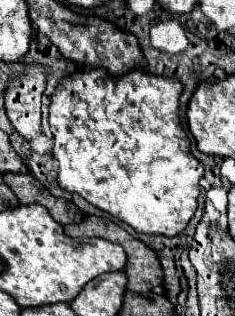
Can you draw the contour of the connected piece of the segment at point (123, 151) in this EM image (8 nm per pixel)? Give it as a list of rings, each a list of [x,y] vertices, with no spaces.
[[[84,69],[84,71],[76,71],[76,73],[64,77],[50,97],[50,129],[54,135],[54,151],[52,153],[54,153],[56,161],[60,163],[58,185],[66,191],[82,195],[88,203],[118,217],[122,223],[130,225],[134,231],[140,231],[146,235],[166,235],[166,237],[174,237],[174,235],[182,233],[186,229],[188,221],[192,219],[196,205],[198,205],[200,179],[204,175],[204,165],[190,153],[190,141],[182,129],[180,115],[178,115],[180,93],[182,93],[182,83],[176,77],[160,77],[160,75],[146,73],[142,69],[132,69],[130,73],[124,73],[116,79],[110,77],[104,69]]]

